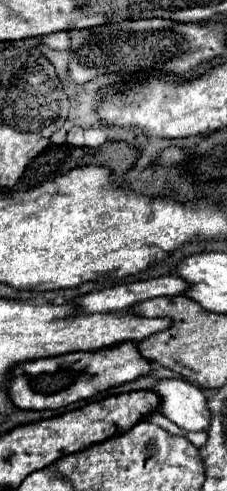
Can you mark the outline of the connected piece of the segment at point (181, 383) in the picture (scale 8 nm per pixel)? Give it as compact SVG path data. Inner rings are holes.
M162 378L154 384L152 392L158 394L158 412L188 432L206 430L210 424L210 412L206 410L206 398L198 386L182 378Z

